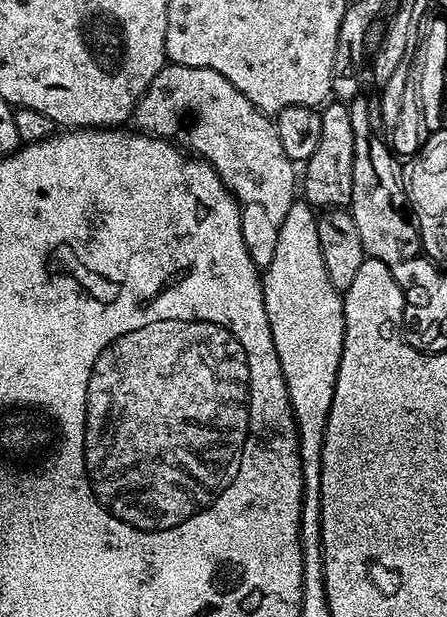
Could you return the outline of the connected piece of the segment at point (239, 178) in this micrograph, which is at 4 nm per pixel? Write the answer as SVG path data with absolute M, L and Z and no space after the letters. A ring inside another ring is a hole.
M166 64L151 80L147 92L137 101L135 107L136 129L143 134L152 134L154 138L172 140L176 145L192 152L196 157L204 158L214 168L229 193L244 204L241 213L241 227L244 242L248 245L249 254L259 268L269 266L274 254L275 244L282 227L283 219L287 216L287 208L299 194L299 174L295 171L295 164L283 152L283 144L279 144L279 132L276 121L270 115L263 113L227 76L215 72L211 68L191 68L190 66L174 66ZM261 202L265 210L252 210L250 204Z

